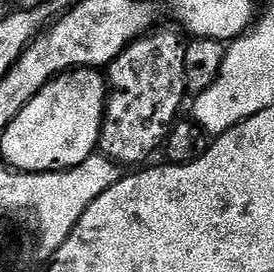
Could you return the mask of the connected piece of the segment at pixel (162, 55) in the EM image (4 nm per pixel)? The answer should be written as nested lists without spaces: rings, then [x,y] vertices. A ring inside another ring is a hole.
[[[176,27],[160,28],[131,41],[107,65],[107,105],[99,148],[122,166],[144,165],[144,160],[164,145],[182,115],[181,103],[187,100],[183,78],[186,41]]]

